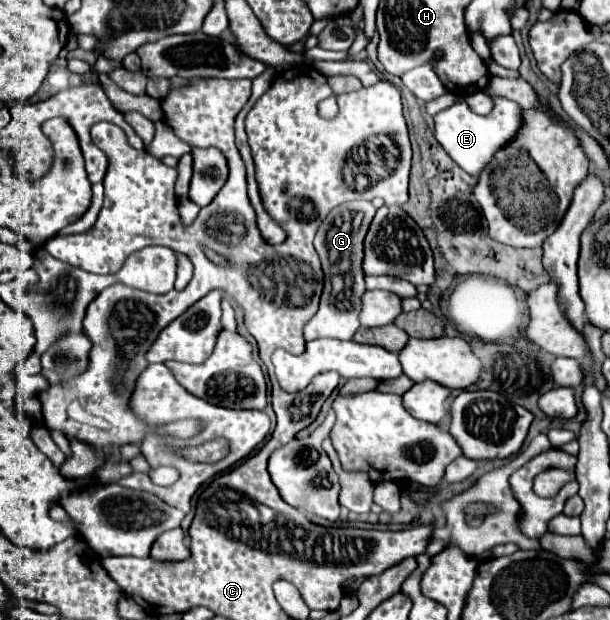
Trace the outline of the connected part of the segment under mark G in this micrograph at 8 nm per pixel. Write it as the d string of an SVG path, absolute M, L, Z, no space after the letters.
M354 200L336 206L320 224L316 232L316 252L322 260L324 270L324 294L320 300L320 310L316 316L306 324L304 338L338 338L338 340L352 340L356 330L360 328L360 296L366 292L364 286L364 234L376 214L372 202Z

